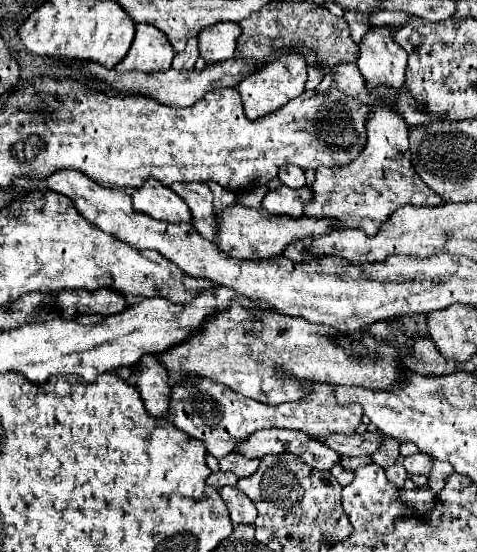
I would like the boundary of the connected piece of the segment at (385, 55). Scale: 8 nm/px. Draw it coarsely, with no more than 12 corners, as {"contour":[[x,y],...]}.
{"contour":[[371,27],[357,65],[369,89],[401,89],[407,53],[391,27]]}

